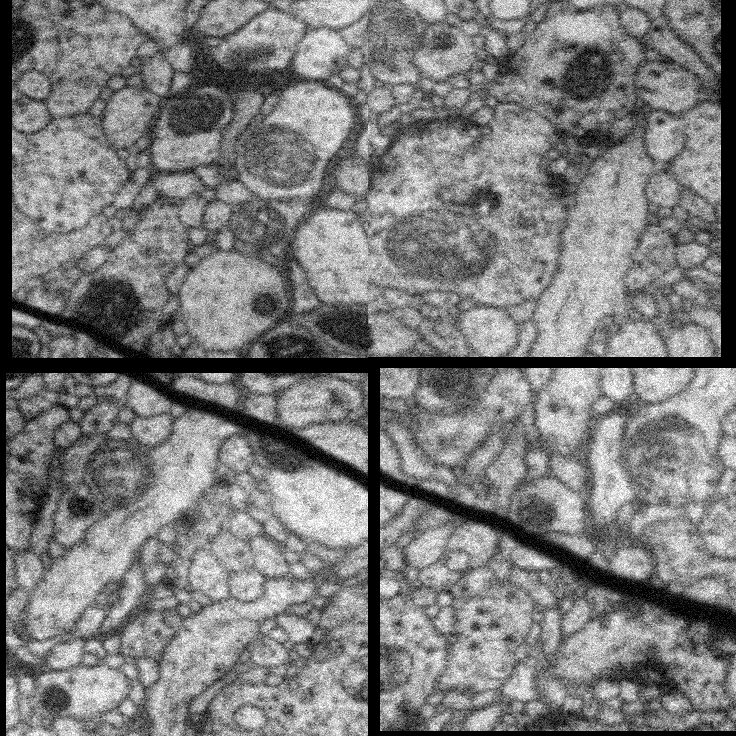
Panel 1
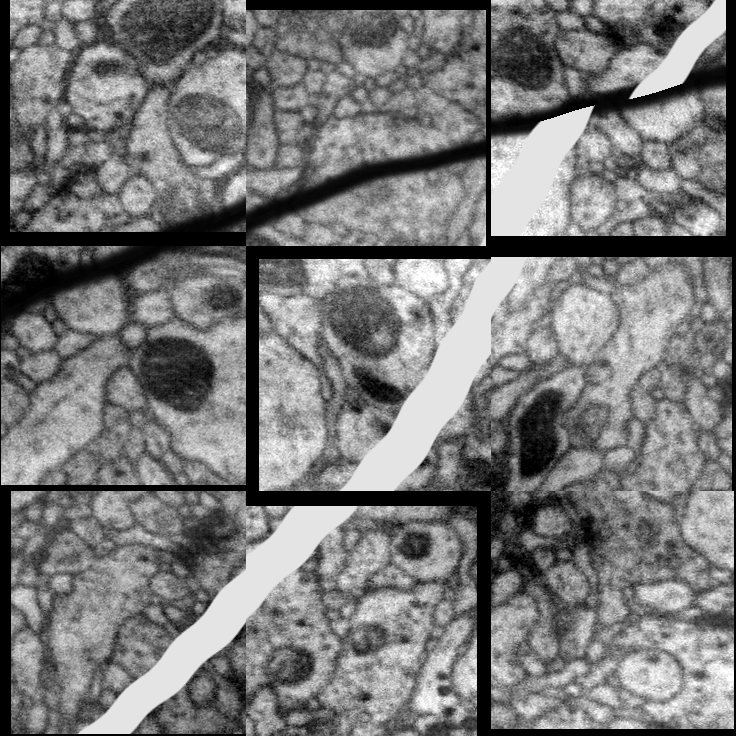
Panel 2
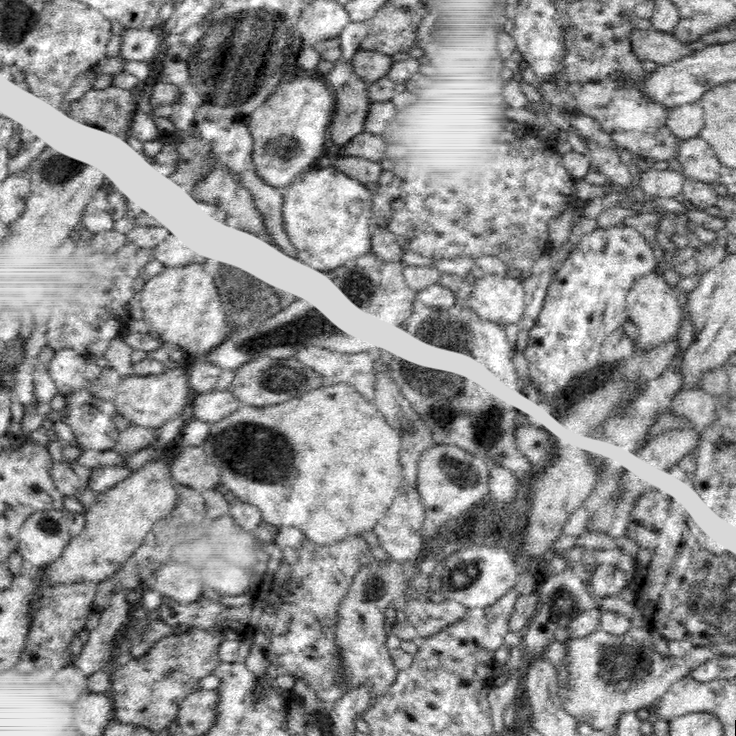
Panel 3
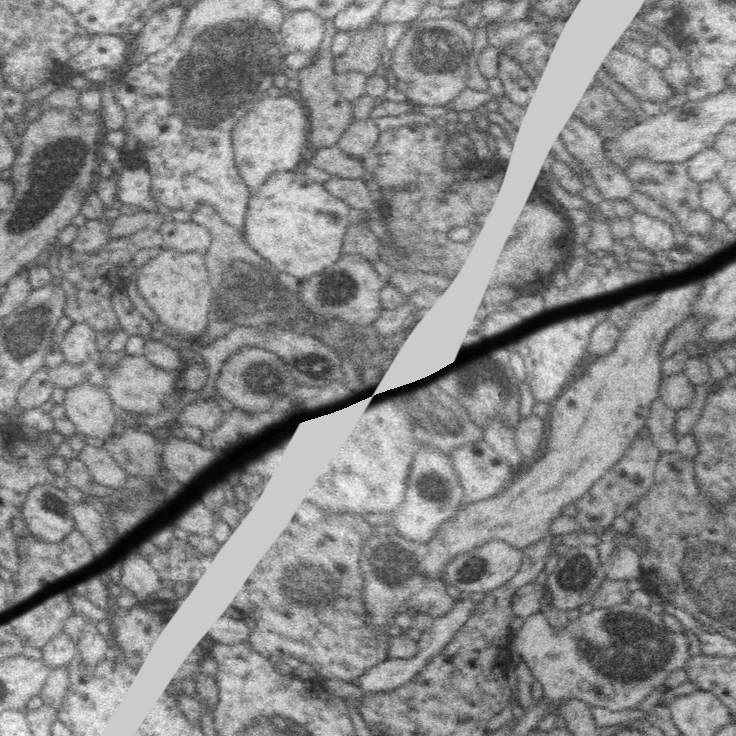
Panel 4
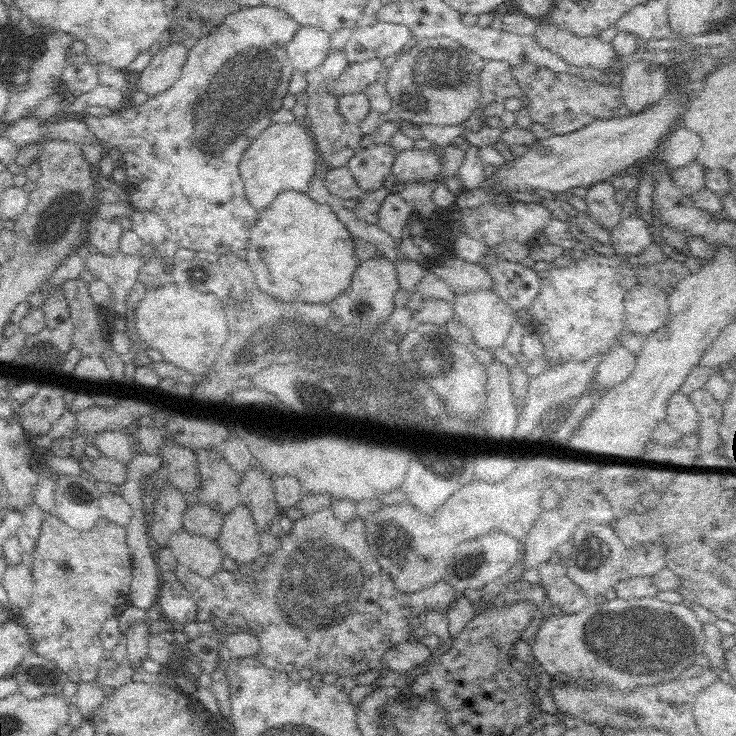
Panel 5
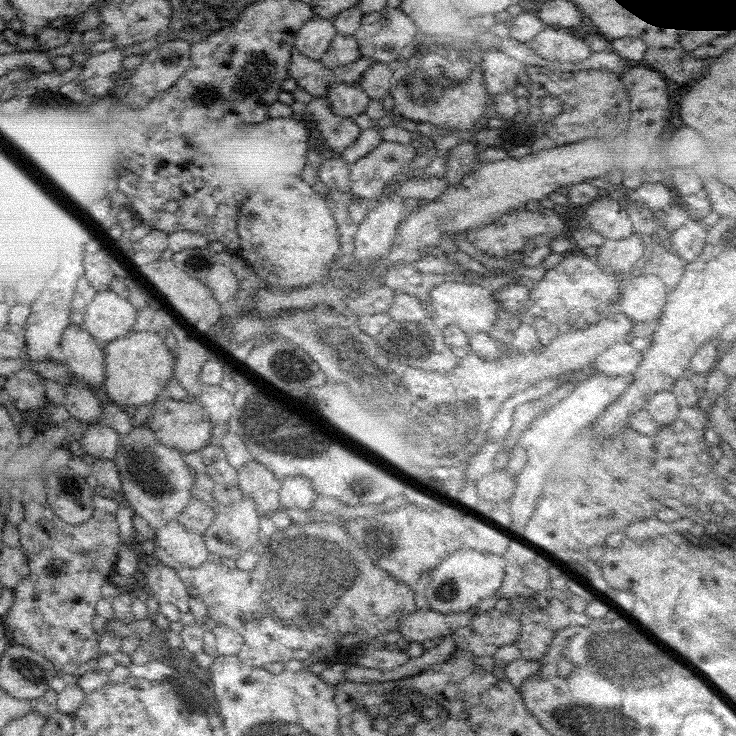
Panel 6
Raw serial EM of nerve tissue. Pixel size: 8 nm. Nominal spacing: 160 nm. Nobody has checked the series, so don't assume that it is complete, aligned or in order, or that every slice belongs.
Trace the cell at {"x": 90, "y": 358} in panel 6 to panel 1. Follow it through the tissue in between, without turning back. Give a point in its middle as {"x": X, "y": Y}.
{"x": 146, "y": 398}

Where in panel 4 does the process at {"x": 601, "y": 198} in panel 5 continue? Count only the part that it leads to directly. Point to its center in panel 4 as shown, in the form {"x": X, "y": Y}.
{"x": 584, "y": 143}

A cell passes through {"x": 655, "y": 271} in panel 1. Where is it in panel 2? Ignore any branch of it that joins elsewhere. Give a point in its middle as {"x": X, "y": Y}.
{"x": 592, "y": 201}

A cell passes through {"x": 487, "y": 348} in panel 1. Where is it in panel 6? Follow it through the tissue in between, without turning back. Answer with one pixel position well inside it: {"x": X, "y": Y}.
{"x": 473, "y": 309}

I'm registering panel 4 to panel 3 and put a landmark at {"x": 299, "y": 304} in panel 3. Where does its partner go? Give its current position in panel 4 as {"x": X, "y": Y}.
{"x": 293, "y": 296}

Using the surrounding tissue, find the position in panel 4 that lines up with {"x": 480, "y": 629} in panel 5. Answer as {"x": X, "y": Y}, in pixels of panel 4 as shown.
{"x": 466, "y": 631}

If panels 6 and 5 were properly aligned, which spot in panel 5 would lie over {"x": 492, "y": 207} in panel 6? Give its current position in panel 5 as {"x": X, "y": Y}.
{"x": 492, "y": 202}

